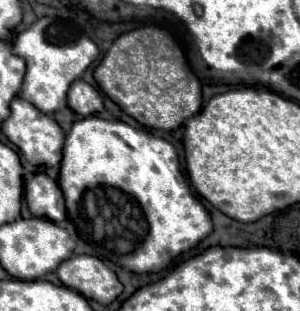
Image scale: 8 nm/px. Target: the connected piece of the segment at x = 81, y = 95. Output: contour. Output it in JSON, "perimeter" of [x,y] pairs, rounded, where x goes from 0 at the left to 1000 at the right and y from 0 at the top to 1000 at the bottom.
{"perimeter":[[[253,257],[240,270],[240,289],[227,289],[227,341],[267,373],[327,367],[347,347],[333,296],[280,257]]]}

